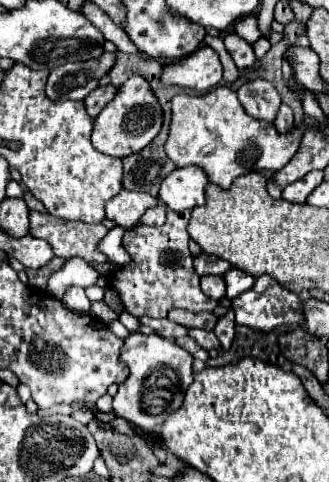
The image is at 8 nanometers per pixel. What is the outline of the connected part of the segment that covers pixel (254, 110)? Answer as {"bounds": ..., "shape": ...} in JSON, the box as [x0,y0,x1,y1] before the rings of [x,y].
{"bounds":[237,78,281,122],"shape":[[[263,78],[247,80],[237,90],[237,94],[239,94],[241,104],[249,112],[249,116],[253,116],[257,120],[265,120],[265,122],[275,120],[275,114],[281,106],[281,98],[271,82],[263,80]]]}

